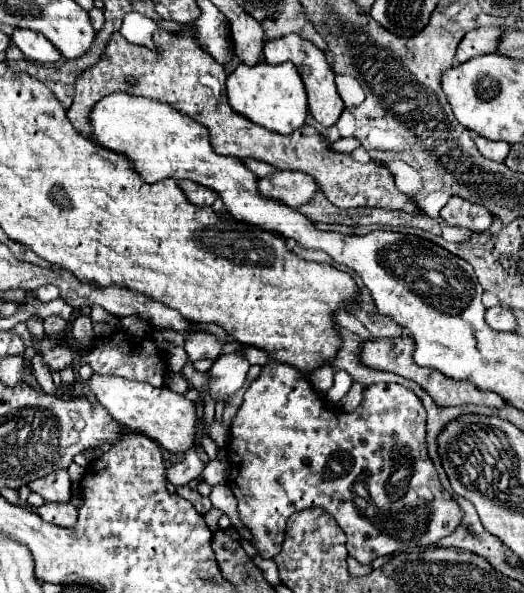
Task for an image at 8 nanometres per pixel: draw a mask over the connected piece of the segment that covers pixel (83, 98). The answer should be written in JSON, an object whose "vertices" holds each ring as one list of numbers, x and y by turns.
{"vertices":[[183,25,181,31,155,31,153,41,157,45,155,51,133,43,125,43,125,37,119,31,115,31,99,61,77,77,75,99,71,109,67,111,67,117,83,137,89,139,89,111,93,109,93,103,99,103,99,99,103,99,105,95,127,93,157,99,205,125,211,133,211,143,219,155,231,155,239,159,249,157,265,161,277,169,303,171,311,175,325,193,325,197,341,209,369,205,381,209,403,209,407,213,417,211,415,199,411,199,395,187,393,175,385,165,375,161,357,163,345,153,329,151,329,141,325,141,319,135,319,131,311,125,303,125,291,135,277,135,269,129,263,129,261,125,251,123,243,115,237,115,237,111,229,107,225,87,221,95,215,97,209,87,199,83,199,75,209,73,215,75,219,83,225,83,227,73,221,63,217,63,207,51,201,49,191,25]]}

